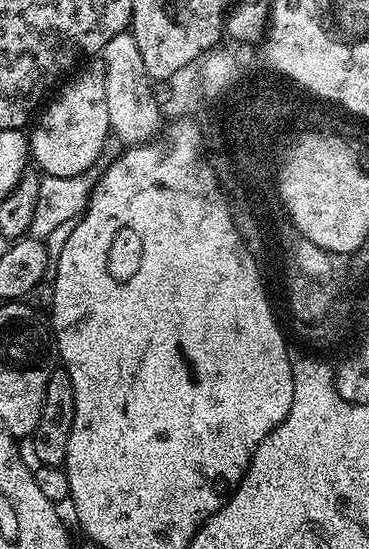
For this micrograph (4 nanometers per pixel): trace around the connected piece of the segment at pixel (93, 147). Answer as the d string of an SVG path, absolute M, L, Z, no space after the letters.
M100 62L92 63L96 64L89 68L81 67L75 73L77 76L56 98L49 99L43 105L42 111L31 125L30 156L35 167L45 176L70 178L82 175L88 169L95 169L96 162L101 159L103 144L110 135L110 113L106 111L104 65Z

